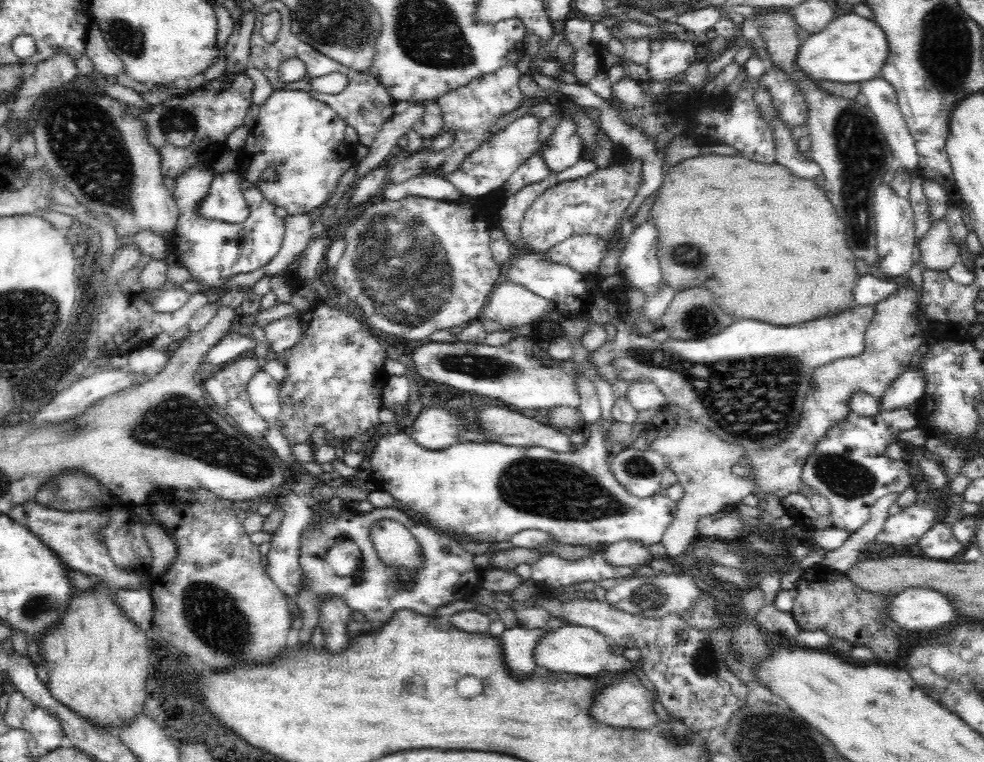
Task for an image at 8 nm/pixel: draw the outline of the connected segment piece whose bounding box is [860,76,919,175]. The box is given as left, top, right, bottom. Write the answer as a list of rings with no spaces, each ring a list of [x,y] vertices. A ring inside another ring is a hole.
[[[880,76],[872,80],[862,82],[860,84],[861,92],[867,100],[867,107],[876,117],[877,125],[884,134],[885,140],[889,145],[889,149],[893,151],[897,160],[897,164],[902,165],[907,169],[908,173],[917,174],[916,168],[918,164],[918,153],[915,146],[914,138],[911,136],[910,130],[907,127],[906,121],[900,112],[898,104],[898,95],[894,86]]]

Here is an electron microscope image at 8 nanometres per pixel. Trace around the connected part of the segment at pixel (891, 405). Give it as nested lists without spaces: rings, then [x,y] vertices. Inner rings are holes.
[[[919,368],[907,369],[892,381],[877,400],[877,412],[882,414],[900,408],[908,409],[920,400],[924,389],[925,380]]]

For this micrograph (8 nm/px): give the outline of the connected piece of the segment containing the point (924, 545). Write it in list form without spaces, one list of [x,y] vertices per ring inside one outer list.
[[[942,523],[933,524],[917,542],[922,556],[938,561],[956,561],[966,550],[953,535],[952,529]]]

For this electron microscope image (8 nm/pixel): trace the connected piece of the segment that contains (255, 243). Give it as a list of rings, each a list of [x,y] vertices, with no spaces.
[[[196,164],[186,174],[176,178],[172,188],[173,197],[177,206],[177,222],[174,230],[173,258],[182,263],[200,283],[210,287],[223,287],[230,276],[248,274],[259,270],[268,264],[272,257],[280,250],[283,241],[284,219],[283,214],[261,195],[261,192],[243,178],[240,183],[240,192],[245,198],[249,215],[239,223],[226,223],[218,220],[206,220],[195,214],[195,206],[206,194],[214,175],[213,165]]]

